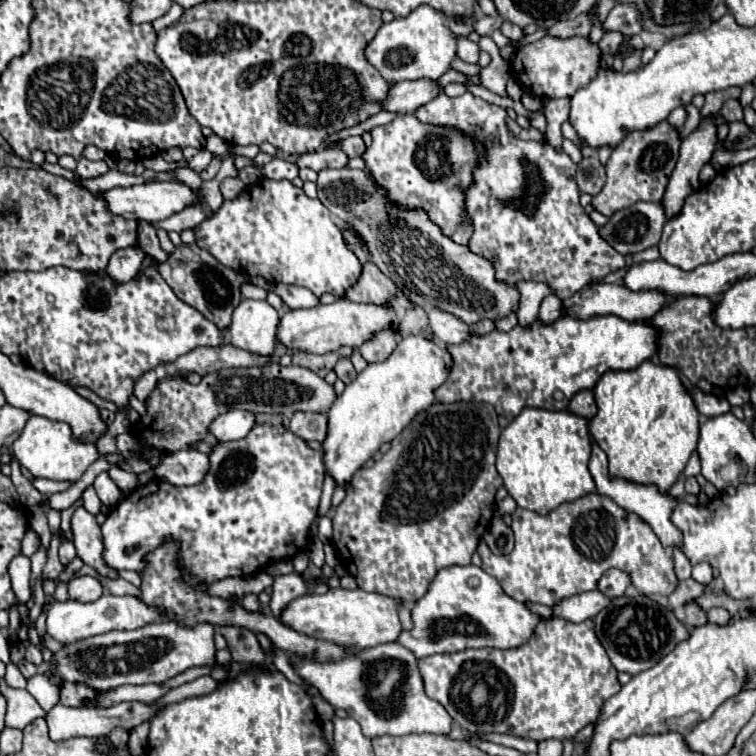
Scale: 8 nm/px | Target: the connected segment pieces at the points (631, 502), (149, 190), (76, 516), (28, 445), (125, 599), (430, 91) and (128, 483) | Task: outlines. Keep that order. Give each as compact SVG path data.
M592 444L592 458L590 458L590 472L592 472L592 478L596 482L596 488L598 488L598 494L604 494L604 496L610 496L618 506L622 506L624 510L632 512L632 514L638 514L638 518L642 518L642 522L646 522L654 534L660 538L662 546L664 548L682 548L682 532L672 524L672 512L674 512L674 506L678 506L678 498L672 498L668 492L660 492L654 484L638 484L638 482L630 482L626 478L610 478L608 474L608 458L604 454L604 450L596 444Z
M144 182L144 184L134 184L128 188L116 186L112 190L96 194L96 198L102 198L108 204L108 210L112 214L134 218L134 220L158 222L158 220L166 220L174 212L180 212L184 206L196 202L196 192L192 192L186 184L178 184L178 182Z
M78 506L72 514L70 530L78 558L84 564L96 568L102 576L116 578L116 570L108 568L102 560L102 534L100 526L96 524L96 516L90 514L84 506Z
M30 416L28 418L22 434L12 444L12 452L18 458L18 462L24 468L28 468L36 478L72 480L72 482L78 482L82 478L82 474L86 472L86 468L94 460L98 460L98 458L105 458L115 465L119 465L125 460L119 453L103 456L96 450L96 446L92 446L92 444L74 442L68 424L64 424L64 422L52 422L52 420L44 418L44 416Z
M102 594L96 602L76 602L76 600L66 600L66 602L52 602L48 616L46 616L46 634L52 636L58 642L76 642L88 636L104 634L110 630L136 630L140 626L146 626L150 622L162 620L164 614L158 608L146 606L138 596L112 596L112 594Z
M412 80L412 82L396 82L390 86L386 102L382 102L382 110L396 112L396 114L406 114L414 112L418 106L430 102L440 88L436 86L434 80Z
M112 466L108 470L110 478L124 490L124 492L132 492L136 486L138 486L138 476L134 472L128 472L128 470L122 470L120 466Z

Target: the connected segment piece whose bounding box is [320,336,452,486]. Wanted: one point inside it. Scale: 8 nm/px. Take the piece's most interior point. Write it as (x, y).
(403, 385)

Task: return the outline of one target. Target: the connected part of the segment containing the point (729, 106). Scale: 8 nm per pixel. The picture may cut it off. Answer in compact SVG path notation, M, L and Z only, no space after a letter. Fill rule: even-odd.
M730 99L726 101L720 110L720 115L729 122L743 120L743 108L739 100Z

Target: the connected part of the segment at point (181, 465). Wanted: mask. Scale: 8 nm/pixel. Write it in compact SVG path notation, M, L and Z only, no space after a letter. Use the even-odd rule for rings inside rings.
M178 450L174 454L166 454L154 468L160 480L174 486L194 486L206 478L206 470L210 470L210 460L206 454L196 450Z

